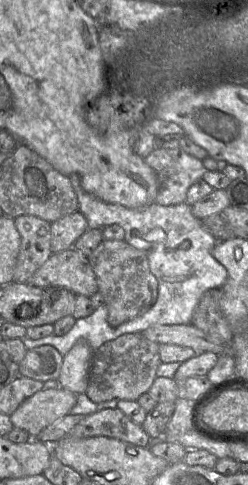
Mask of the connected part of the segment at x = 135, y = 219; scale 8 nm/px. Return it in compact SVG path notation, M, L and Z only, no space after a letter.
M77 173L67 176L77 194L78 210L86 217L89 228L104 228L111 224L119 224L125 230L124 241L145 253L150 271L158 281L158 296L146 313L117 327L109 325L108 308L104 303L90 316L76 319L72 329L63 336L50 335L37 340L25 336L21 340L27 350L50 345L64 356L76 342L85 340L91 349L96 351L105 342L125 333L138 334L156 325L191 324L201 296L209 290L220 289L228 278L226 268L212 256L217 240L204 229L201 220L193 215L191 206L185 202L169 206L152 203L142 208L128 208L105 202L86 192Z

